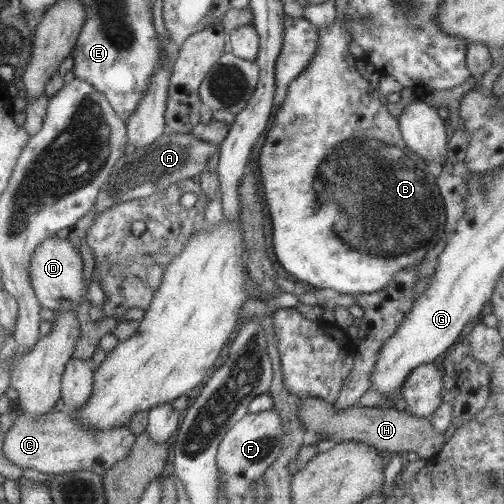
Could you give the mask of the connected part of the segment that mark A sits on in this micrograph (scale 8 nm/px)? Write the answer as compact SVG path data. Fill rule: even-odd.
M166 132L155 138L145 148L135 148L131 153L121 155L111 167L105 182L100 186L97 198L93 203L93 210L99 214L107 206L117 202L153 196L157 191L163 191L170 184L180 182L185 178L192 178L206 168L209 157L219 148L218 144L211 144L199 140L191 133Z

